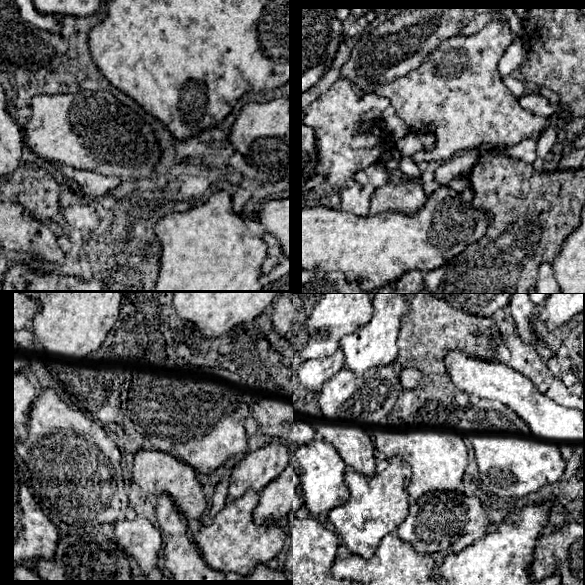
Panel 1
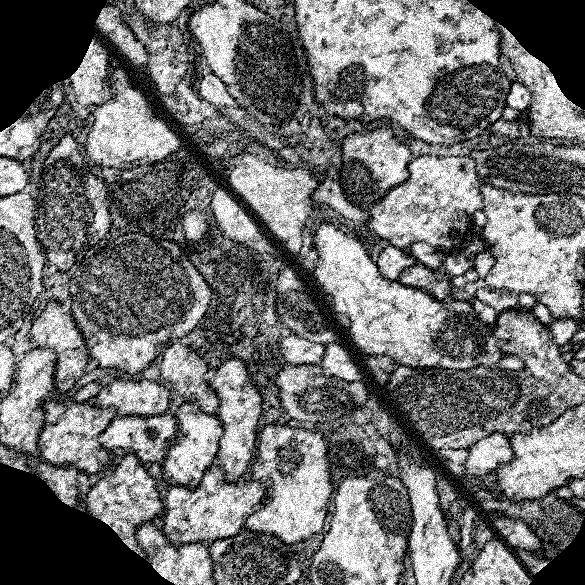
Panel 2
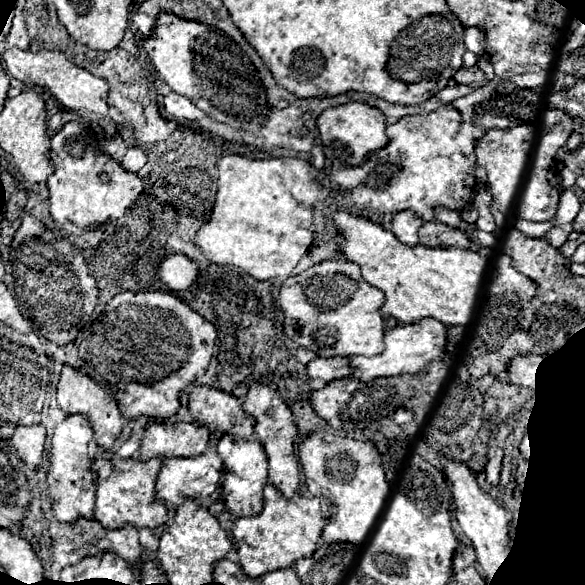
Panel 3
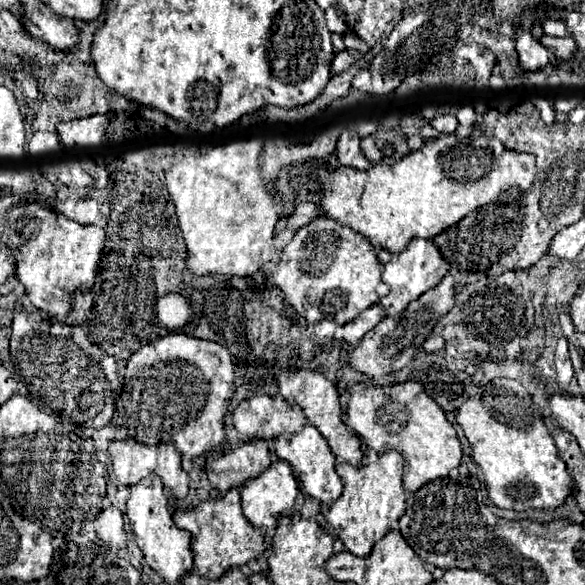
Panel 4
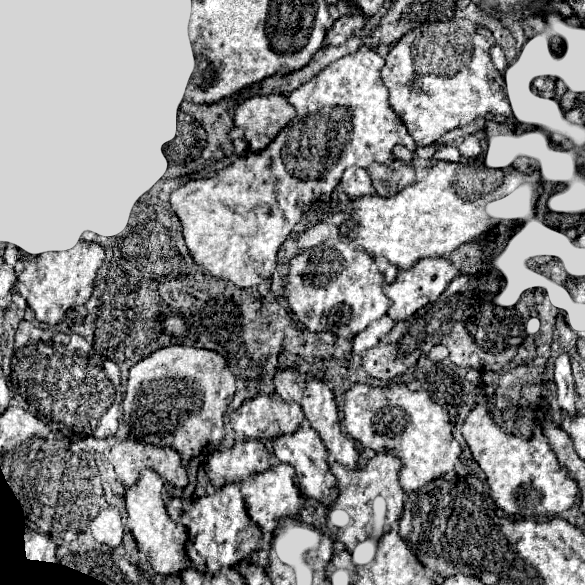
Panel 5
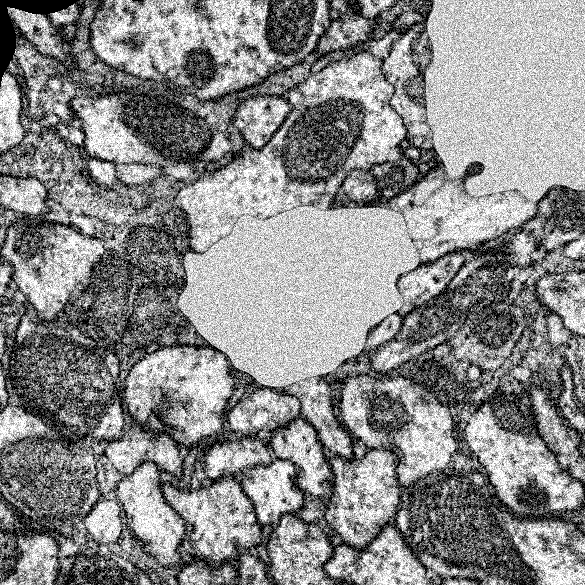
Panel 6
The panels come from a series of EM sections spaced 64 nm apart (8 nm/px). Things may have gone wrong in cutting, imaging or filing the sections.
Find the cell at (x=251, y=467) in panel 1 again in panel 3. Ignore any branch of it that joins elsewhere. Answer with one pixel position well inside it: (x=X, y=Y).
(x=186, y=440)

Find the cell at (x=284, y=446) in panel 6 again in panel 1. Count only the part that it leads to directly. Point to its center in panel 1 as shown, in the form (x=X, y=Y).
(x=318, y=464)

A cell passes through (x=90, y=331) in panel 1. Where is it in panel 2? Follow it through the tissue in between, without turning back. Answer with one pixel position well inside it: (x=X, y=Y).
(x=133, y=127)

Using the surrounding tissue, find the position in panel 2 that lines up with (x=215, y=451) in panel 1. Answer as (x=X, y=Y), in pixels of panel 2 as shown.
(x=110, y=361)

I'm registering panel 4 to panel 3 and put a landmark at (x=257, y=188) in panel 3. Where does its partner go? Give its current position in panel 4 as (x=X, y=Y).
(x=207, y=193)

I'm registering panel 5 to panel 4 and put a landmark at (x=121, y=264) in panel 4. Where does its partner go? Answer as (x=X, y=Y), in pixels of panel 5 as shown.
(x=123, y=282)

